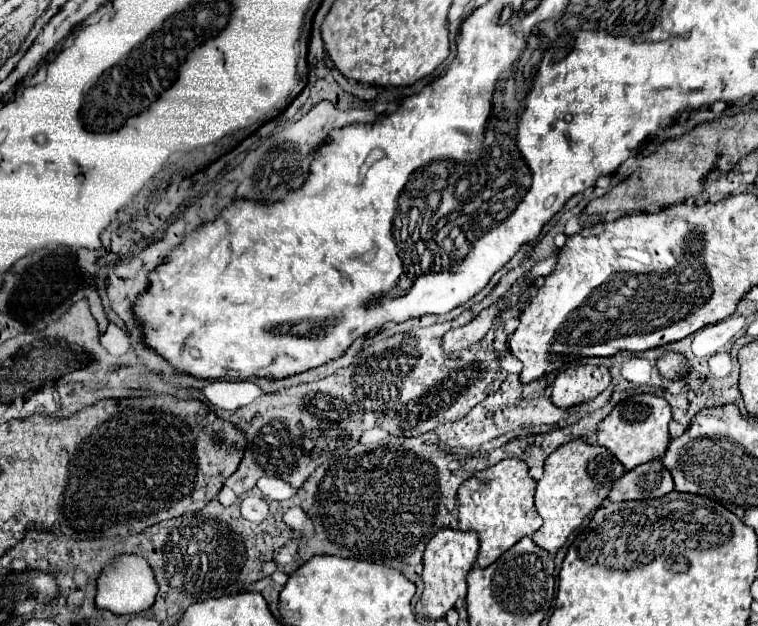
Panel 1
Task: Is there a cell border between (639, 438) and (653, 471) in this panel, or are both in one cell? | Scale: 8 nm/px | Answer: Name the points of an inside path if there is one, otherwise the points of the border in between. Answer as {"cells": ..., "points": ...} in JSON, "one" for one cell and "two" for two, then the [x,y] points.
{"cells":"two","points":[[627,470],[635,469],[638,465],[642,465],[642,463],[648,461],[652,461],[652,459],[660,459]]}

